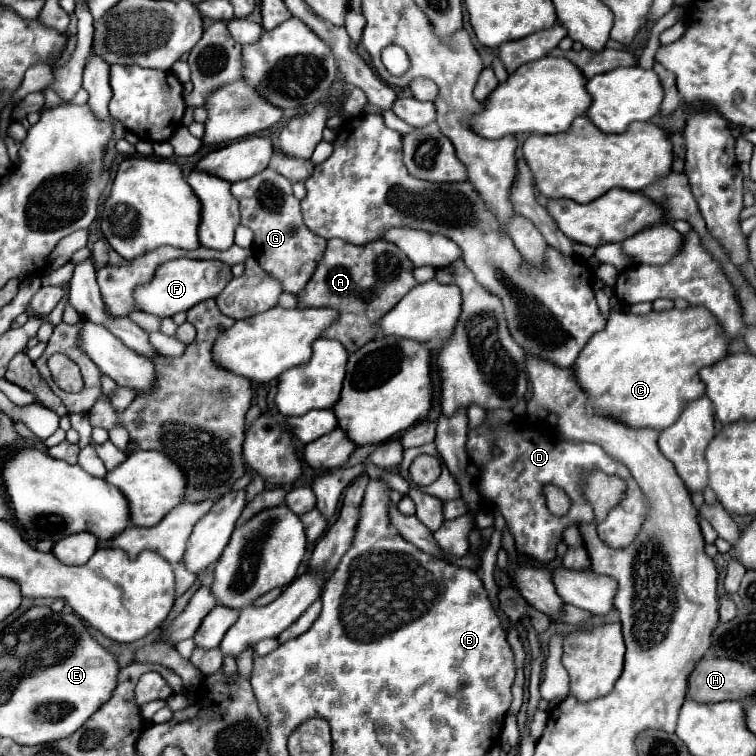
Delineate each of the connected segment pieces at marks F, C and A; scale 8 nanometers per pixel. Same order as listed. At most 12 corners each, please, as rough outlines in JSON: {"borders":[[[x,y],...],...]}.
{"borders":[[[171,259],[133,291],[143,313],[173,317],[217,297],[221,261]],[[705,309],[615,310],[575,367],[595,411],[665,429],[731,339]],[[383,239],[327,241],[299,307],[335,307],[323,337],[355,353],[415,287]]]}

